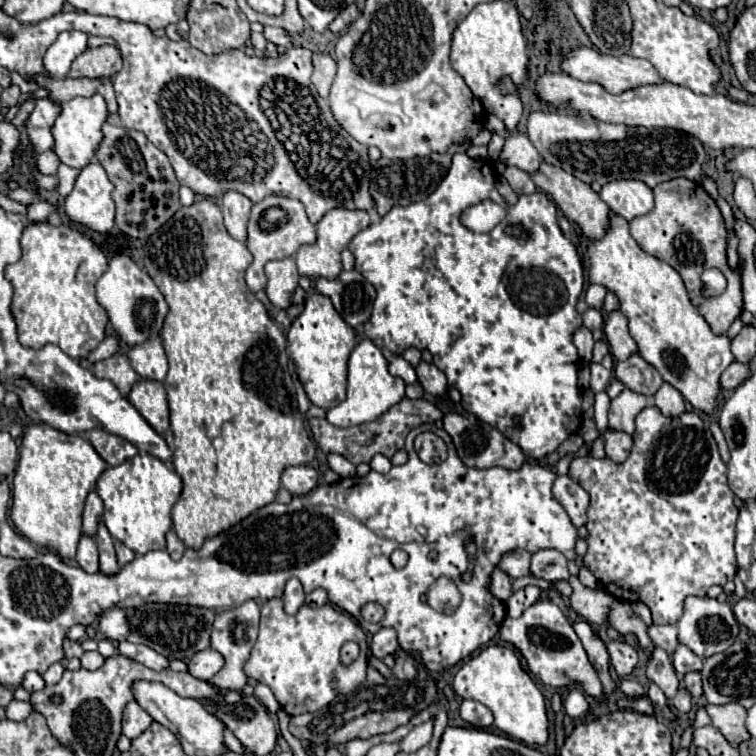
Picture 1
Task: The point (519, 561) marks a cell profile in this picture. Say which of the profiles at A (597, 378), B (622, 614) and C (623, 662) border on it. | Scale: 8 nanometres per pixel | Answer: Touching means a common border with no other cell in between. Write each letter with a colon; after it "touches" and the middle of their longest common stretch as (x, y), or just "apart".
A: apart
B: apart
C: apart

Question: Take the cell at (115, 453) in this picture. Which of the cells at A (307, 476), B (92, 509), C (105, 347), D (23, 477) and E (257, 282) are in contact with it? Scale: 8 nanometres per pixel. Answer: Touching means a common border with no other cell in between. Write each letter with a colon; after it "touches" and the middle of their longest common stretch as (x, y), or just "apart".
A: apart
B: apart
C: apart
D: touches (95, 449)
E: apart

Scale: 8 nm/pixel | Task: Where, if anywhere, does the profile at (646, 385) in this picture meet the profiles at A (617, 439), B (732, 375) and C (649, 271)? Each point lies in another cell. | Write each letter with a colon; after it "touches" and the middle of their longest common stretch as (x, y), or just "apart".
A: apart
B: apart
C: touches (653, 366)

